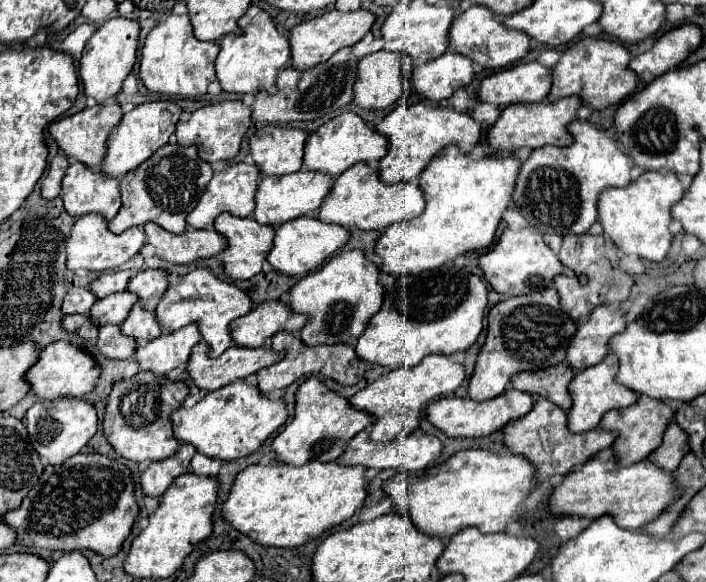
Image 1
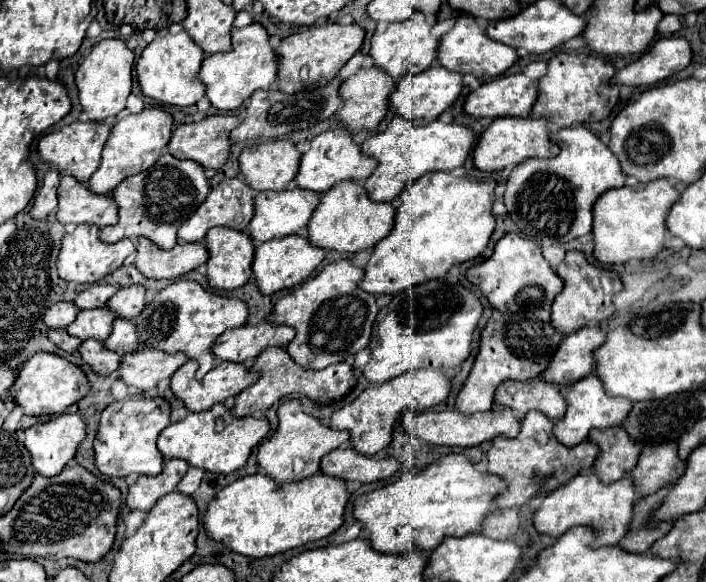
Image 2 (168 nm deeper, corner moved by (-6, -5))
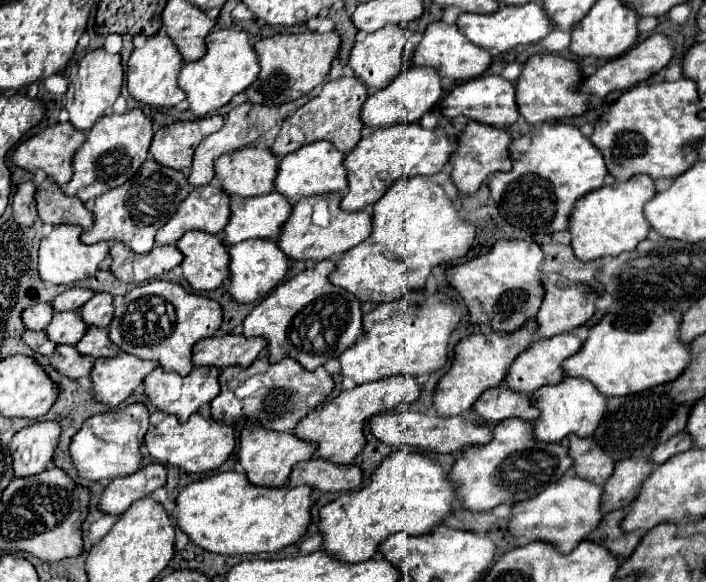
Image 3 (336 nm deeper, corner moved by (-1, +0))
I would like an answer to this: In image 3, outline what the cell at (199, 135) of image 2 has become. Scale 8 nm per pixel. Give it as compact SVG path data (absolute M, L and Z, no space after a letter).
M208 115L194 121L178 121L166 127L160 127L154 133L150 155L156 163L172 167L176 171L188 171L192 165L192 153L200 141L216 133L224 125L224 117Z

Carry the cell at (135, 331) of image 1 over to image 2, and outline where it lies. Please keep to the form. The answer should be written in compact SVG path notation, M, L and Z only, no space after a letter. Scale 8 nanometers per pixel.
M117 318L113 324L111 336L105 340L105 348L117 352L117 354L127 354L135 352L139 348L141 340L137 340L137 328L133 328L131 320L121 320Z

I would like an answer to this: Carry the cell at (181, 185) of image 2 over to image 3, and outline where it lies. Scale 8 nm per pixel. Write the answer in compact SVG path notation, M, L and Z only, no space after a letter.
M148 159L140 171L126 181L124 185L110 189L108 193L94 199L92 213L94 225L92 229L82 233L82 243L98 243L98 241L122 241L130 251L144 255L154 247L156 231L170 219L180 205L188 197L192 187L188 187L186 175L170 169L160 167L156 161Z

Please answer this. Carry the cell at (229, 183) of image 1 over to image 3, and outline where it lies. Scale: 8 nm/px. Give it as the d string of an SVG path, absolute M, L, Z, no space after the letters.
M218 185L196 187L156 233L156 245L174 245L186 231L220 235L228 223L228 215L230 197Z

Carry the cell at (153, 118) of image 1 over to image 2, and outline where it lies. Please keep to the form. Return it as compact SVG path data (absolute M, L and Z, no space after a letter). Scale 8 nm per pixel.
M147 108L139 114L131 114L131 116L121 118L111 128L111 136L109 136L105 148L103 148L101 166L91 176L89 188L95 194L111 194L113 188L119 182L123 182L127 176L135 176L135 174L151 168L153 162L157 162L157 158L167 148L167 144L171 140L171 134L173 134L173 126L175 126L173 116L163 108Z

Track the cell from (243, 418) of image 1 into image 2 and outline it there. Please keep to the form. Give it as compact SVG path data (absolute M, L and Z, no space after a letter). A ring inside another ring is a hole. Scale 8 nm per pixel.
M215 404L205 412L191 412L181 422L169 424L159 434L157 448L161 448L165 458L183 458L191 466L199 466L209 472L231 474L247 464L253 448L257 448L269 432L271 432L271 424L267 418L237 418L233 416L233 410L227 408L225 404ZM217 416L225 418L225 428L221 432L215 430Z

